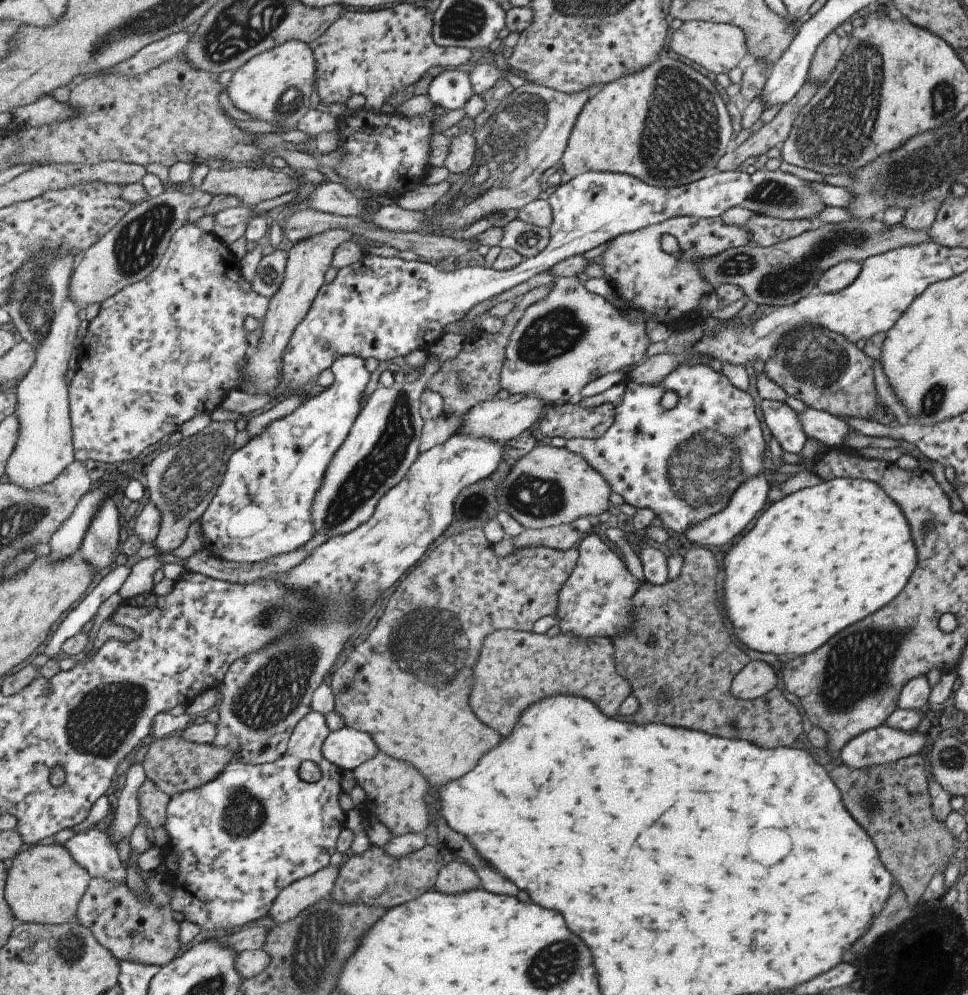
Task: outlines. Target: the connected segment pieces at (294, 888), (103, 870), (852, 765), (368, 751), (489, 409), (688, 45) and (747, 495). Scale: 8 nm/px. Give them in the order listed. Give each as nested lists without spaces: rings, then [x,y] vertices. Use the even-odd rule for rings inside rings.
[[[325,867],[314,875],[285,888],[282,894],[275,899],[269,916],[277,923],[285,923],[296,919],[303,911],[317,906],[323,899],[329,898],[335,886],[335,877],[338,867]]]
[[[92,826],[91,830],[73,836],[65,842],[69,852],[80,865],[85,867],[93,879],[105,879],[106,881],[127,882],[127,870],[119,858],[117,847],[111,842],[106,830],[99,830]]]
[[[879,725],[853,737],[840,752],[841,764],[850,769],[868,769],[919,755],[925,734]]]
[[[343,726],[326,738],[323,752],[337,768],[350,772],[378,755],[379,750],[370,733]]]
[[[509,395],[505,400],[481,401],[470,406],[462,414],[462,424],[459,423],[455,434],[463,434],[465,437],[471,437],[472,439],[487,439],[488,441],[505,443],[527,430],[537,420],[537,417],[541,418],[539,412],[543,414],[541,408],[545,404],[537,397],[529,395]]]
[[[700,20],[683,21],[681,26],[673,30],[669,38],[670,50],[713,74],[727,73],[731,68],[745,64],[746,46],[744,42],[743,31],[735,25]]]
[[[755,475],[744,480],[735,491],[730,494],[727,504],[720,508],[716,513],[709,515],[706,519],[700,520],[697,524],[692,524],[682,534],[691,542],[707,546],[721,546],[733,542],[741,530],[745,530],[745,526],[759,514],[761,508],[765,508],[767,504],[767,490],[769,490],[769,482],[763,475]]]

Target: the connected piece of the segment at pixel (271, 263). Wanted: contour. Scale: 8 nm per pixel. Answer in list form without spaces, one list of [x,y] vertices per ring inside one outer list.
[[[273,251],[261,258],[251,288],[266,297],[274,297],[283,284],[288,263],[287,251]]]

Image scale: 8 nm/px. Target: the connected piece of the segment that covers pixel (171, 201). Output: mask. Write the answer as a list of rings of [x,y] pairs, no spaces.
[[[165,190],[156,197],[137,202],[117,227],[93,247],[81,253],[75,266],[73,282],[70,284],[70,298],[83,310],[87,304],[93,304],[93,302],[101,304],[105,299],[115,296],[124,288],[145,280],[162,263],[174,234],[188,222],[187,212],[195,207],[206,208],[213,199],[214,194],[207,191],[195,190],[191,194],[181,194],[178,191]]]

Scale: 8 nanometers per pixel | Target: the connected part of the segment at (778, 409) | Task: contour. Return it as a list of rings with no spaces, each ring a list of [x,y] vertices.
[[[761,399],[763,422],[785,452],[799,453],[807,439],[795,412],[783,401]]]

